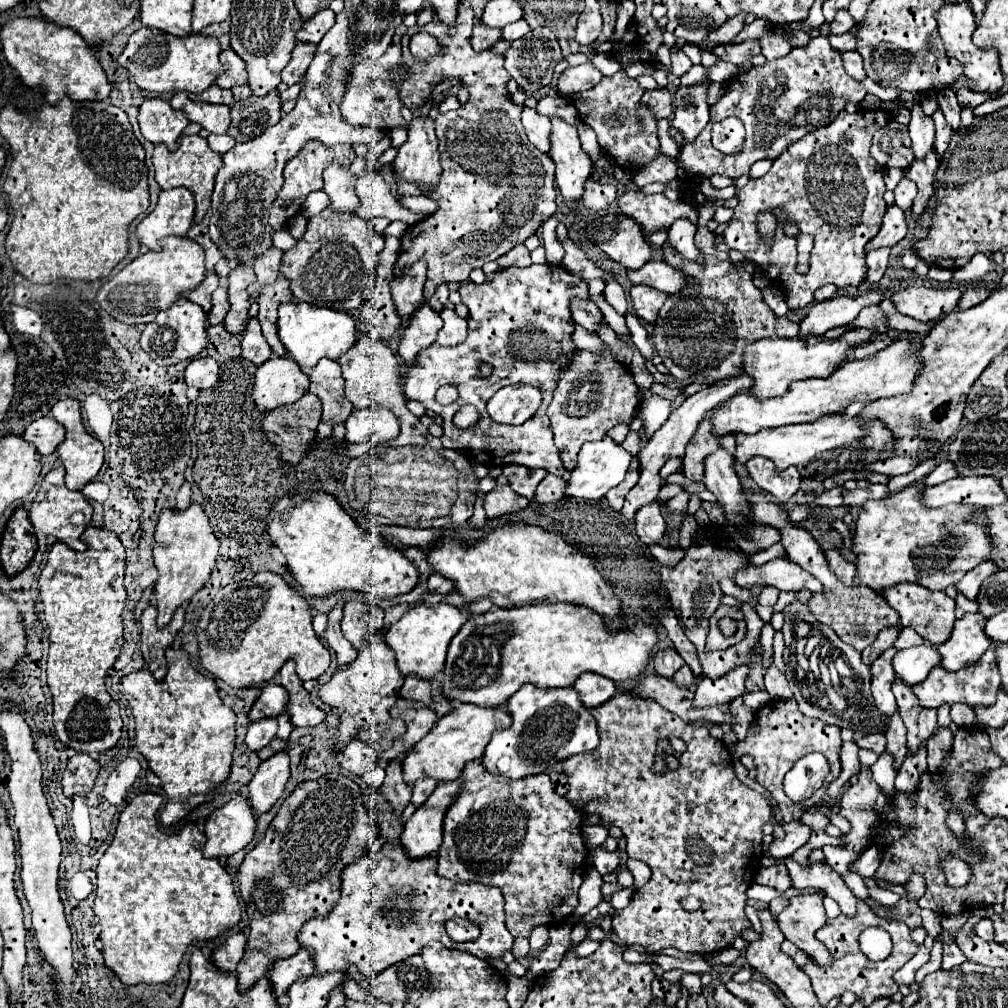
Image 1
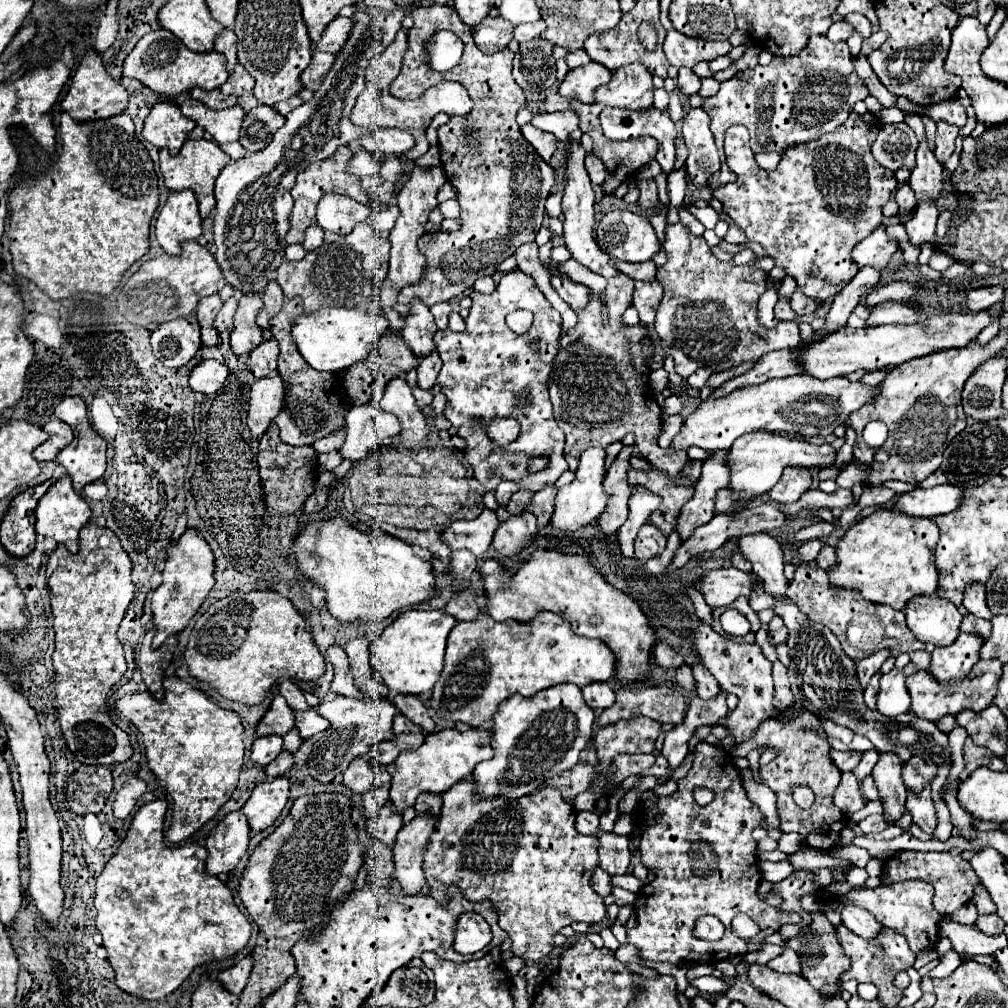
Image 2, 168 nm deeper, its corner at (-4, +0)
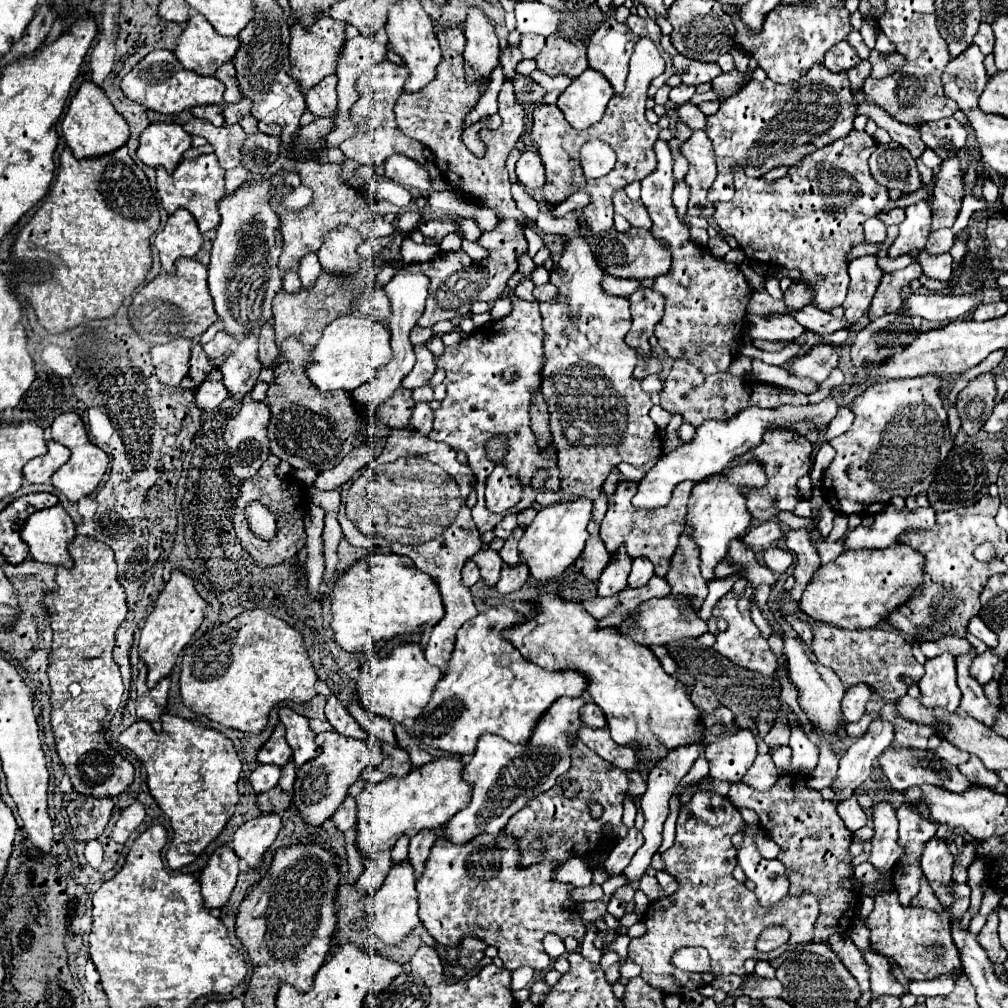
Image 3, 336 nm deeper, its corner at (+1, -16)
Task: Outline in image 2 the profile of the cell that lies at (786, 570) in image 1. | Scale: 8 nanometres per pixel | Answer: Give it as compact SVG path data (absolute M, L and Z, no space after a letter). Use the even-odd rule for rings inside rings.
M737 568L709 570L701 578L701 586L695 586L711 608L729 606L737 596L749 598L755 588L763 588L761 578L755 572L743 572Z

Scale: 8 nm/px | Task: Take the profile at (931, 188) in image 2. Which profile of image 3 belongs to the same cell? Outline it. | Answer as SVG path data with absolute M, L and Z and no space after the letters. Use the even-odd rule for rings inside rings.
M926 200L908 206L906 220L900 224L900 234L894 240L894 244L888 248L888 256L898 258L914 250L924 250L930 236L930 220L932 220L932 212Z

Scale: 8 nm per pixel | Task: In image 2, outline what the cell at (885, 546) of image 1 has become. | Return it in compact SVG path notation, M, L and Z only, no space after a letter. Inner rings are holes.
M879 508L861 522L853 524L847 534L839 540L835 552L837 552L837 568L831 570L831 582L833 586L841 588L855 588L863 594L865 600L889 604L895 610L903 610L905 602L911 600L917 594L935 596L937 594L937 580L939 572L933 560L933 552L939 540L939 532L935 526L935 518L913 518L905 516L903 512L893 512L893 508Z

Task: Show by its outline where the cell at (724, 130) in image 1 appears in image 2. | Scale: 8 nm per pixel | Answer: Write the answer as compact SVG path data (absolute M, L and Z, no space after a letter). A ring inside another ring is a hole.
M851 112L849 120L845 120L845 124L841 124L841 128L833 130L831 134L825 134L805 144L789 146L783 152L783 158L777 168L771 172L757 166L749 145L750 135L745 126L733 126L725 134L727 164L737 174L737 180L733 184L715 188L713 196L721 200L723 210L731 216L735 226L745 232L747 240L759 242L767 256L775 260L775 266L783 268L789 276L793 276L803 294L809 298L833 298L853 280L853 276L859 272L857 264L853 264L851 258L853 246L865 236L869 236L883 222L881 208L895 190L897 180L895 174L887 168L881 168L881 164L877 164L871 154L871 144L877 138L881 126L881 120L871 112L863 116ZM813 266L819 268L819 276L809 276L809 270Z

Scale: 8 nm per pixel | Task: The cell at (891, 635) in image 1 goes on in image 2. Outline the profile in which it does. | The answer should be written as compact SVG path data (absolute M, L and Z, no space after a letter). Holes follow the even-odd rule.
M887 648L871 654L871 656L865 656L857 662L857 676L859 676L859 684L861 688L865 688L869 684L869 678L881 668L881 664L891 656L891 652Z

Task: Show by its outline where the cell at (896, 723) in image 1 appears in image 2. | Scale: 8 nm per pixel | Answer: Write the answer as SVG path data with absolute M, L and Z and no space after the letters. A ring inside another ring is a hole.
M885 752L879 756L879 762L873 768L877 790L885 806L883 818L893 824L905 810L905 784L901 784L901 760L897 754Z

